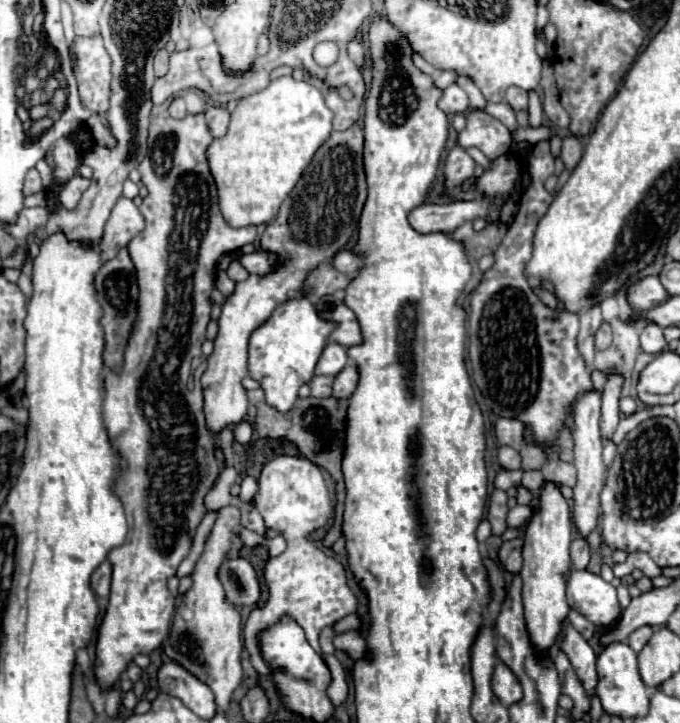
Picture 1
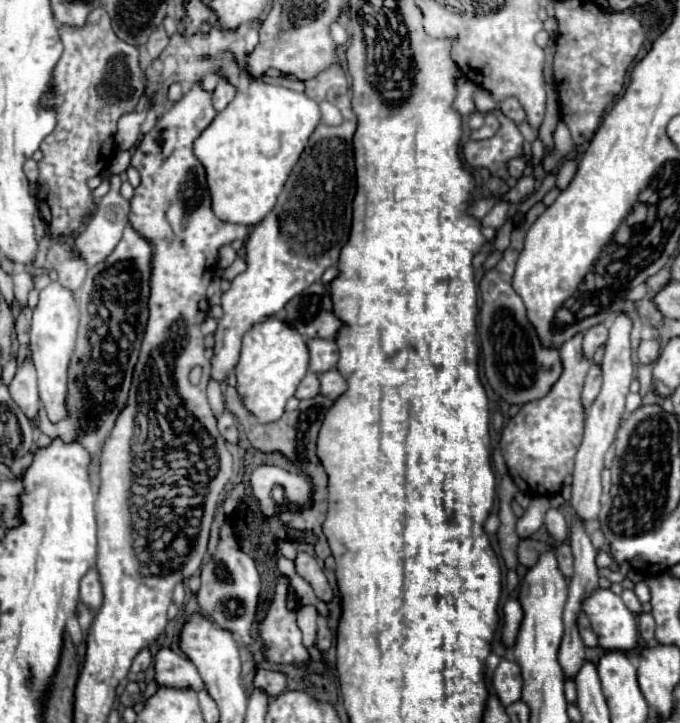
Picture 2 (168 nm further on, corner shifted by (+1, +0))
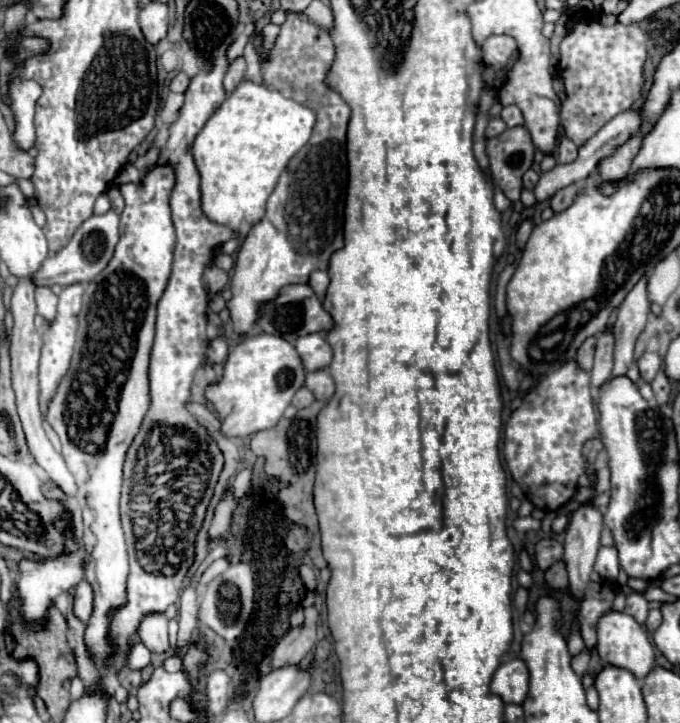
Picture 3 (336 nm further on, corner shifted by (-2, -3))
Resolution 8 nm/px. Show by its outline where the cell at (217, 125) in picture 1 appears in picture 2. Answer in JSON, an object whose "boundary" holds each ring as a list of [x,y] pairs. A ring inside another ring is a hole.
{"boundary":[[[220,80],[218,86],[216,86],[216,90],[214,90],[214,96],[212,96],[212,100],[214,100],[214,110],[216,110],[216,112],[222,112],[222,110],[234,100],[234,94],[236,94],[234,86],[228,84],[226,80]]]}

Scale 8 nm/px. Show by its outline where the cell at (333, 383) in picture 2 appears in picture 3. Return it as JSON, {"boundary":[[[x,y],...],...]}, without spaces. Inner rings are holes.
{"boundary":[[[327,369],[307,373],[305,375],[305,385],[307,385],[307,389],[313,391],[315,399],[319,399],[319,401],[329,401],[331,395],[335,393],[335,383],[333,383]]]}

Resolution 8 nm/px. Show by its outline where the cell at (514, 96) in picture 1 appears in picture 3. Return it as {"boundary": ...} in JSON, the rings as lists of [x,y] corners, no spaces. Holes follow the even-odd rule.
{"boundary":[[[507,105],[507,107],[503,107],[503,111],[501,111],[501,119],[507,123],[507,127],[523,125],[523,115],[521,115],[519,107],[515,107],[515,105]]]}

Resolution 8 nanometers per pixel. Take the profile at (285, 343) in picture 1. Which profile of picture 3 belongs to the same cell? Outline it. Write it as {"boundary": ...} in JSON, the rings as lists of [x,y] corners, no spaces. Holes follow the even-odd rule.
{"boundary":[[[249,335],[227,357],[223,377],[205,387],[205,399],[213,405],[225,437],[247,437],[275,427],[291,403],[297,389],[303,387],[305,371],[295,355],[295,347],[277,335]]]}

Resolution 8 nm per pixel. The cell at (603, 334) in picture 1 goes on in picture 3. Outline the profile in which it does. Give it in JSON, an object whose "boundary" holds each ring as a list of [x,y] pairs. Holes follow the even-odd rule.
{"boundary":[[[589,337],[581,347],[579,347],[579,351],[577,351],[577,357],[575,357],[575,361],[577,361],[577,365],[583,369],[583,371],[591,371],[591,367],[593,367],[593,353],[595,353],[595,339],[597,337]]]}

